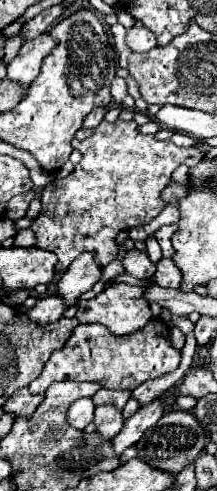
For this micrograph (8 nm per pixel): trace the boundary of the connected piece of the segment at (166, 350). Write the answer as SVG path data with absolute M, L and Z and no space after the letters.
M160 318L150 320L142 330L126 336L114 336L102 324L80 324L78 328L74 328L66 346L50 356L50 360L42 368L42 374L30 384L30 392L46 392L50 384L60 380L100 382L110 390L134 390L142 382L178 368L180 350L170 344L168 334L170 330Z

